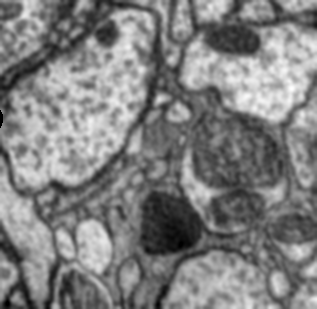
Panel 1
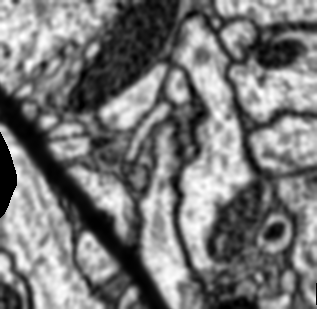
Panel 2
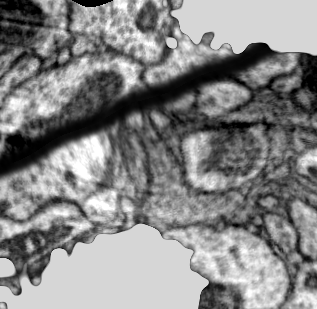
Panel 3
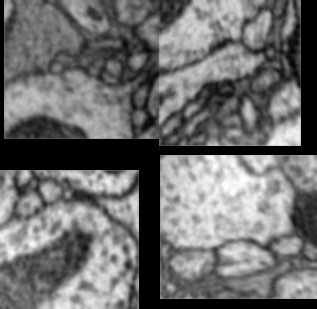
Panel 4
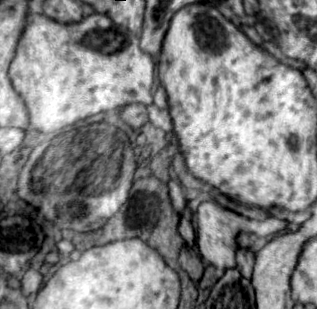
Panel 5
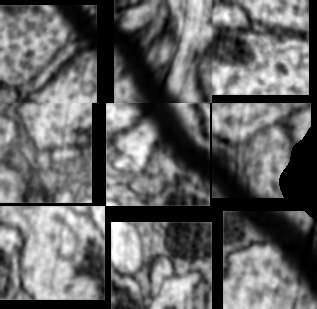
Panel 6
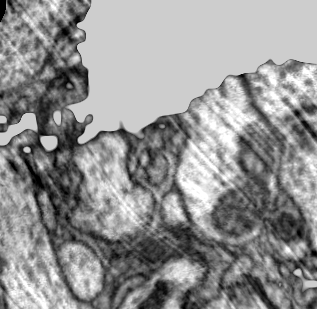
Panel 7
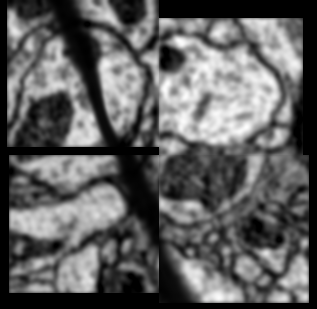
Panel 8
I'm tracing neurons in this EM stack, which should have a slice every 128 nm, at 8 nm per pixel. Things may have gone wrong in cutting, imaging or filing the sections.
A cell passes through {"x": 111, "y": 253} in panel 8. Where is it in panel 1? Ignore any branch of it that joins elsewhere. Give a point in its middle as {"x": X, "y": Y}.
{"x": 66, "y": 244}

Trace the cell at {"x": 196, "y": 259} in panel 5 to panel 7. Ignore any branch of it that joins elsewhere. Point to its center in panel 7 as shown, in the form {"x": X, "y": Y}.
{"x": 128, "y": 284}

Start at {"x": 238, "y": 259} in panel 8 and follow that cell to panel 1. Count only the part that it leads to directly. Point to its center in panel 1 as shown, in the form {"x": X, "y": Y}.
{"x": 281, "y": 288}

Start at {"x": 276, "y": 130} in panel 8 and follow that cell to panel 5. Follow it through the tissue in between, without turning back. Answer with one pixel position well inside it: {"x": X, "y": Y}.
{"x": 7, "y": 139}

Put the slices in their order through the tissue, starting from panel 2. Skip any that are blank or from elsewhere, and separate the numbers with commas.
2, 7, 6, 1, 5, 8, 3, 4

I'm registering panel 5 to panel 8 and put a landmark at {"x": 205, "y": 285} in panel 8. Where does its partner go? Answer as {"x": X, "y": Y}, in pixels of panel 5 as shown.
{"x": 66, "y": 282}

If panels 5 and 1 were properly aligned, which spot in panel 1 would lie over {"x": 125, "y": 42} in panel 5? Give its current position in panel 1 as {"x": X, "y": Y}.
{"x": 195, "y": 36}

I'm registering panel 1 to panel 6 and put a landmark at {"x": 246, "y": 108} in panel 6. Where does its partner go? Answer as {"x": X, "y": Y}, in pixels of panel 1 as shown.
{"x": 280, "y": 99}

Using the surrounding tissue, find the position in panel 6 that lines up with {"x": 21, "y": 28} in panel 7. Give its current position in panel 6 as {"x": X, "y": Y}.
{"x": 37, "y": 25}

